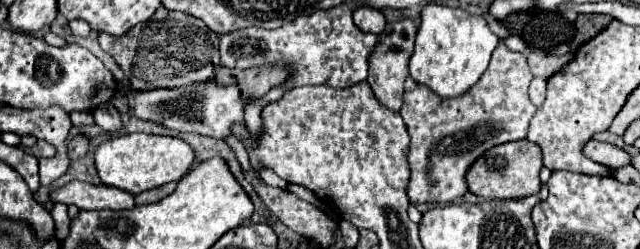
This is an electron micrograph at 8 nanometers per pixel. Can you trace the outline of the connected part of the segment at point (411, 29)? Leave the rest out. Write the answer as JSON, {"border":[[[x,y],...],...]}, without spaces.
{"border":[[[402,19],[396,23],[388,23],[380,33],[378,49],[370,55],[370,73],[368,83],[376,95],[376,99],[386,105],[390,111],[400,111],[404,103],[404,81],[408,77],[408,59],[412,57],[416,37],[416,25],[410,19]]]}

